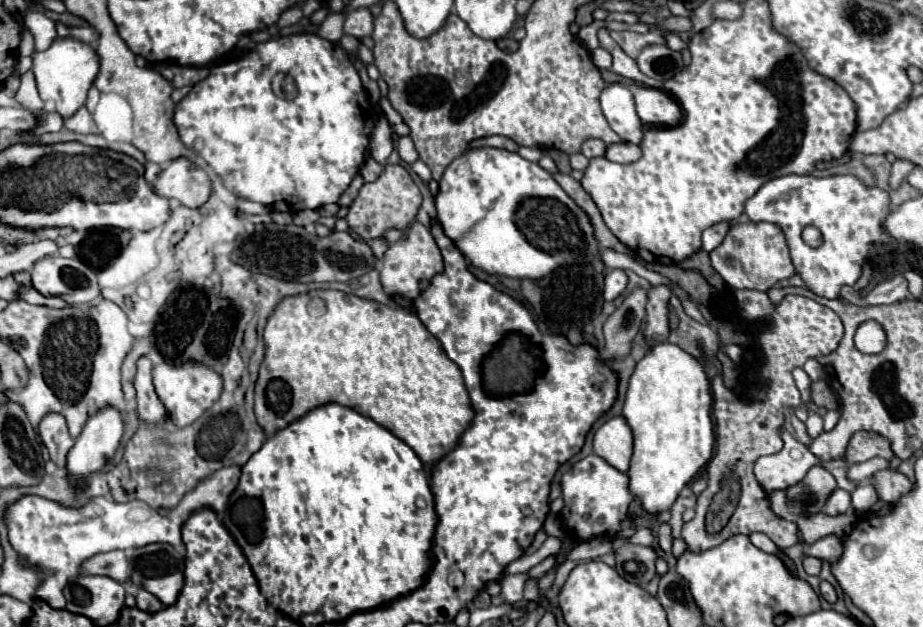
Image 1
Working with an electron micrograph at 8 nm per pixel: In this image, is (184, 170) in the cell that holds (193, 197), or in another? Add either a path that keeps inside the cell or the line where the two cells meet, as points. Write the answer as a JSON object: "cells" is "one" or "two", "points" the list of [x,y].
{"cells":"one","points":[[192,184]]}

